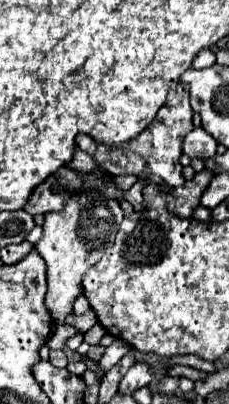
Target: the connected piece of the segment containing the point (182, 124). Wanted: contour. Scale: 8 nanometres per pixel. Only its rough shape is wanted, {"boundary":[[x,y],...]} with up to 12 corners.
{"boundary":[[171,90],[155,120],[117,148],[75,142],[113,176],[147,172],[175,188],[193,130],[187,92]]}

